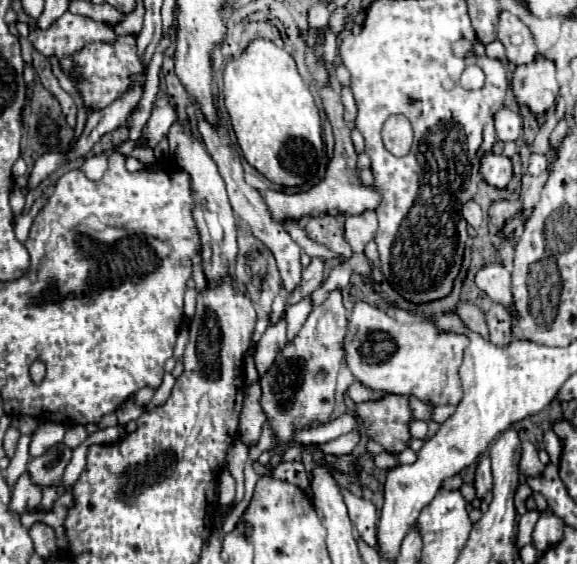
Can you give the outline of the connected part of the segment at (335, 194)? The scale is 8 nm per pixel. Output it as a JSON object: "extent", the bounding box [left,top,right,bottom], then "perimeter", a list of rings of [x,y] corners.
{"extent":[261,64,381,222],"perimeter":[[[323,64],[317,66],[317,80],[321,82],[321,98],[323,98],[323,108],[327,112],[327,118],[333,126],[333,134],[335,134],[335,154],[327,166],[327,178],[319,184],[309,188],[307,192],[297,192],[297,194],[285,194],[285,192],[275,192],[275,190],[263,190],[261,196],[273,216],[273,220],[277,222],[285,222],[289,220],[301,220],[305,216],[317,216],[319,214],[327,214],[327,212],[341,212],[345,216],[353,216],[353,214],[363,214],[367,210],[377,210],[381,204],[381,194],[373,188],[373,186],[363,186],[361,178],[359,178],[359,168],[357,168],[357,152],[353,148],[351,136],[349,136],[349,128],[343,122],[343,108],[341,108],[341,100],[337,96],[337,90],[333,90],[331,86],[331,76],[327,72],[327,68]]]}

